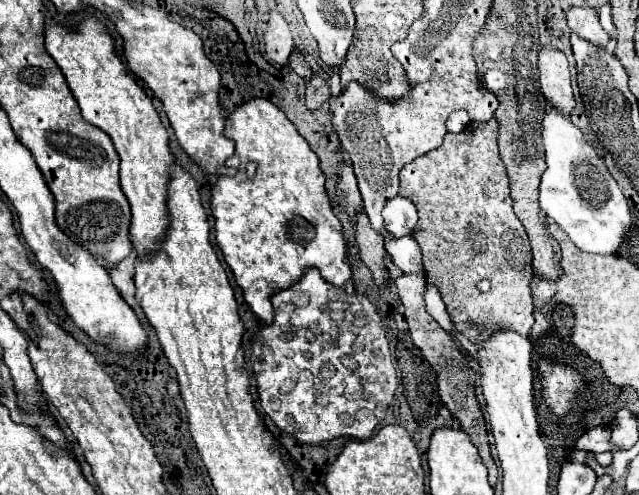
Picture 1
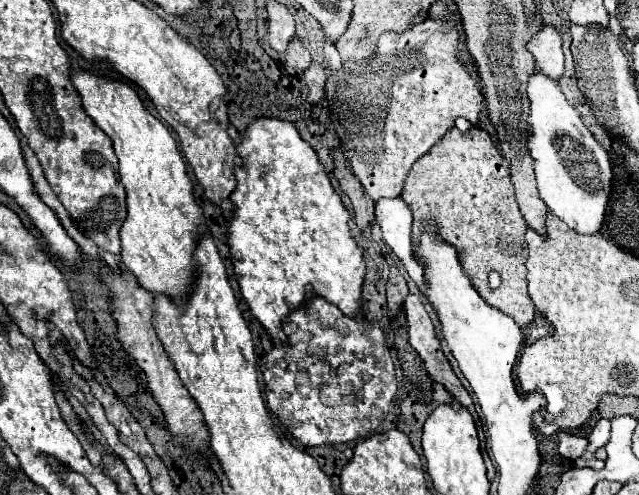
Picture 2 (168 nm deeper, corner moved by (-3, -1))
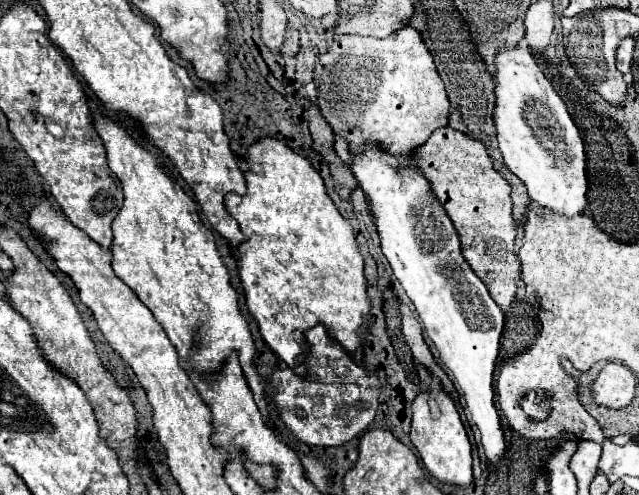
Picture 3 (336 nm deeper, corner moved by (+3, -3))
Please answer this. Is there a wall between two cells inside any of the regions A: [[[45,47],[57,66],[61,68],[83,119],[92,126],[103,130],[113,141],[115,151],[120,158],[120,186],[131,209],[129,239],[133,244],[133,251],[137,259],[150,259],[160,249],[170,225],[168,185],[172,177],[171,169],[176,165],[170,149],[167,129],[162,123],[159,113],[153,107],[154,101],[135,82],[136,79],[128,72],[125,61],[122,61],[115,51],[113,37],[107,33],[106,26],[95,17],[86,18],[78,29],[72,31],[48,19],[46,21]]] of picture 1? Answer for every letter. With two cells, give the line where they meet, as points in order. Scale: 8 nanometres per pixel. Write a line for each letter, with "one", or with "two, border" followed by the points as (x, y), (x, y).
A: one

